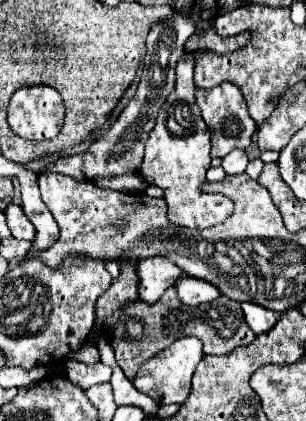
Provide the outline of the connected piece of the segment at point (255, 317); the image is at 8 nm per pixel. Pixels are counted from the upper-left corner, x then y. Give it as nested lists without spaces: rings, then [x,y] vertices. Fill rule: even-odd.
[[[241,303],[241,309],[245,313],[245,321],[247,325],[253,329],[253,333],[265,333],[269,327],[273,327],[273,323],[277,321],[279,313],[273,313],[261,305],[255,303]]]

